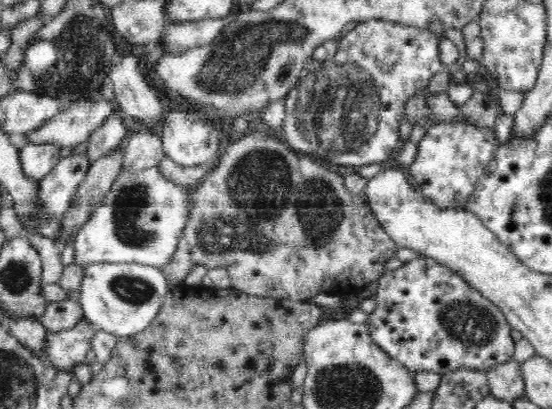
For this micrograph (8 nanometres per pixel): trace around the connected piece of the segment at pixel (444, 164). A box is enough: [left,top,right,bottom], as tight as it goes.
[408,119,500,209]

